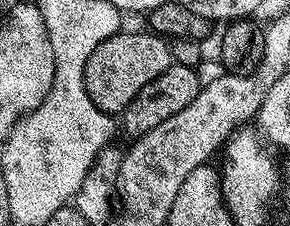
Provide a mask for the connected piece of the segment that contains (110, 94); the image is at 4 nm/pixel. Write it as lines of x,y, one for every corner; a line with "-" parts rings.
120,31
104,39
104,43
100,43
100,47
88,55
88,63
84,67
84,83
92,103
96,103
100,111
111,115
121,115
128,103
140,95
141,89
148,87
152,79
164,75
164,71
174,64
174,51
167,38
149,31
126,32

